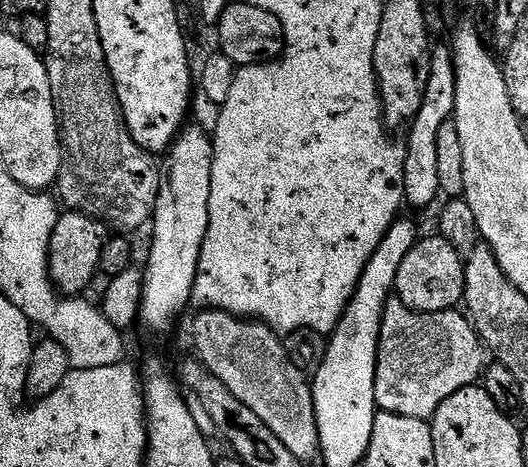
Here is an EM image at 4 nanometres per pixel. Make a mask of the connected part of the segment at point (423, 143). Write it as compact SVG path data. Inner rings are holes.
M435 45L430 51L430 71L428 72L428 88L424 88L424 104L420 104L420 112L416 112L413 122L409 123L410 135L404 139L406 159L404 160L405 203L416 208L430 205L441 195L440 176L436 161L436 135L440 128L451 121L456 108L456 68L454 52L449 45Z

